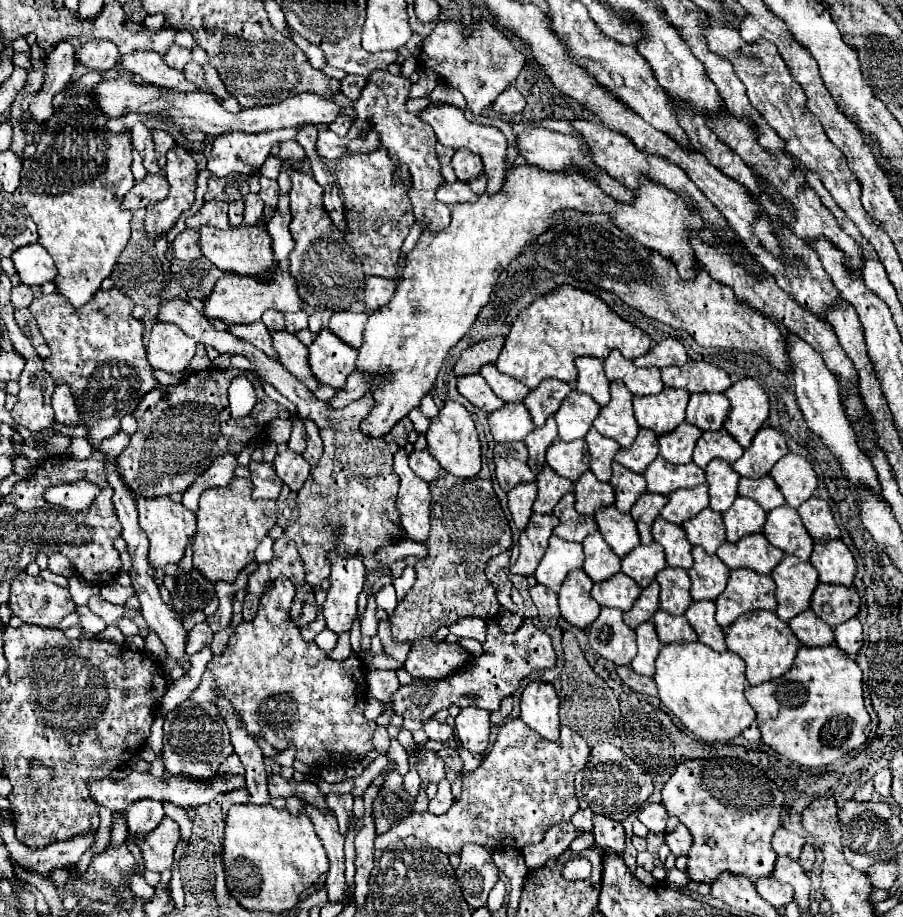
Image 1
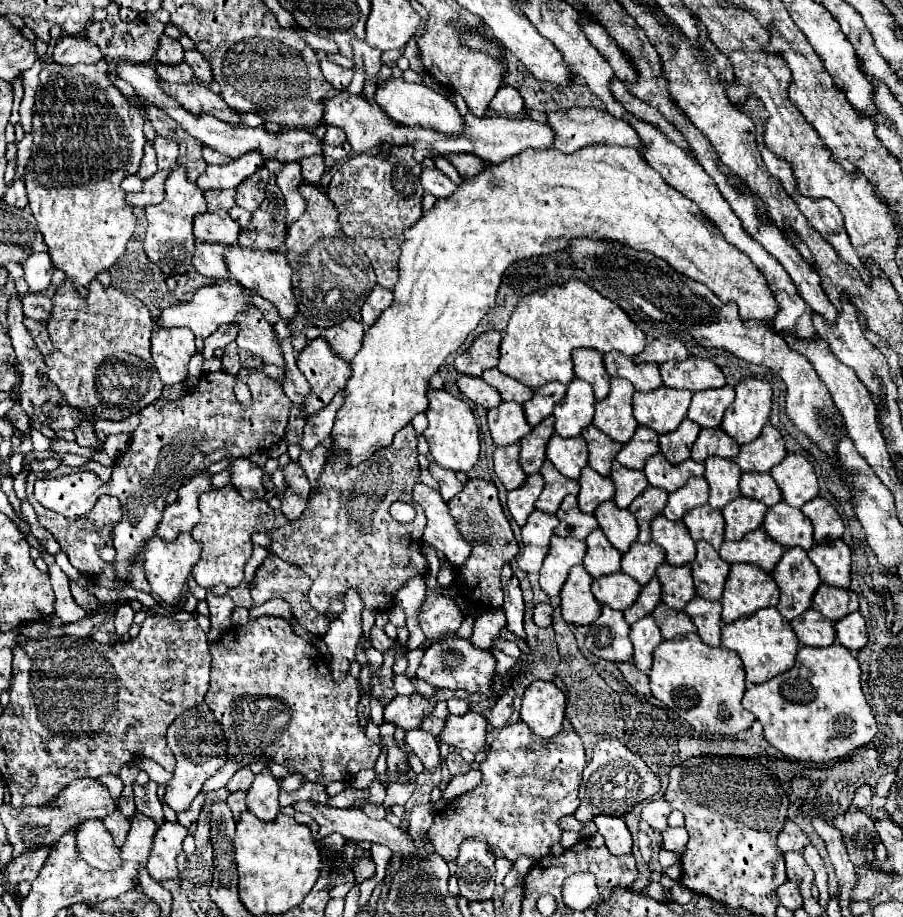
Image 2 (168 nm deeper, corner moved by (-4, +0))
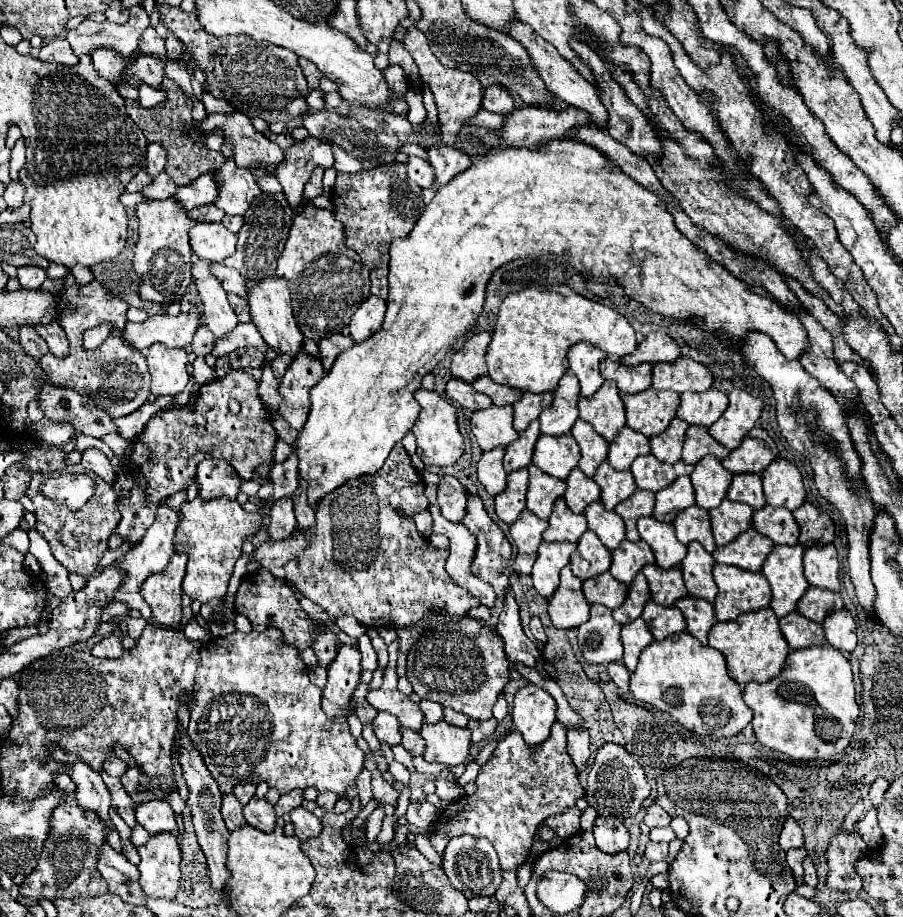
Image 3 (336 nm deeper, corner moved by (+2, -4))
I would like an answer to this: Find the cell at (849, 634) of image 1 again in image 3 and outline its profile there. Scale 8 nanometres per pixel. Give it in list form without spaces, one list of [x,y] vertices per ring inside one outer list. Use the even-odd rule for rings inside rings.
[[[846,608],[828,614],[822,626],[828,644],[838,648],[842,654],[850,654],[856,648],[856,624]]]

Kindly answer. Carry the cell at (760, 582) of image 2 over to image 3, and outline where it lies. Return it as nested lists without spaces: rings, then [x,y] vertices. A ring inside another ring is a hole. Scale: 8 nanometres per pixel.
[[[714,564],[718,596],[714,612],[718,622],[734,620],[738,614],[766,608],[770,604],[770,584],[760,572],[748,572],[728,564]]]

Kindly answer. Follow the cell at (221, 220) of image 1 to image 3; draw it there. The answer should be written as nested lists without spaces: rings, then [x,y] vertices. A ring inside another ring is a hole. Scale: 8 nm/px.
[[[196,224],[190,230],[190,246],[192,252],[210,262],[222,262],[236,248],[236,236],[230,234],[222,224]]]

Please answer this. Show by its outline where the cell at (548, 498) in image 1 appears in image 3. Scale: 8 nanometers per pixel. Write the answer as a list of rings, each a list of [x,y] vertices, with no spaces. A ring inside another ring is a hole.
[[[528,466],[530,470],[530,486],[528,486],[528,510],[538,514],[542,520],[548,520],[552,514],[552,506],[556,498],[564,494],[566,484],[560,478],[552,478],[544,474],[536,466]]]

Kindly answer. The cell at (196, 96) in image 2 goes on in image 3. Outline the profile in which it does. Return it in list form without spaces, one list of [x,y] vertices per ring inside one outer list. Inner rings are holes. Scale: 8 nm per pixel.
[[[242,112],[234,114],[208,114],[198,122],[204,132],[214,128],[224,130],[224,142],[234,146],[234,162],[244,170],[266,170],[270,176],[276,176],[276,168],[284,162],[284,152],[254,130],[250,118]]]

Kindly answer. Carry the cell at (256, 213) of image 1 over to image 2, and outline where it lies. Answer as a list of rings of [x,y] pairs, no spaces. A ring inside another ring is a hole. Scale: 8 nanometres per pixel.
[[[262,168],[260,172],[256,172],[248,180],[244,180],[244,184],[238,186],[236,204],[246,208],[248,212],[254,212],[264,200],[264,188],[268,184],[268,176],[270,176],[270,172],[266,168]]]

